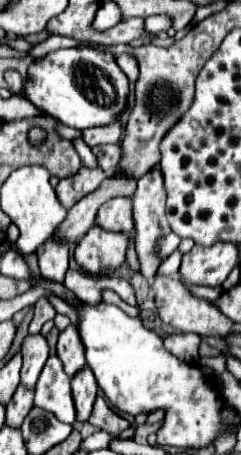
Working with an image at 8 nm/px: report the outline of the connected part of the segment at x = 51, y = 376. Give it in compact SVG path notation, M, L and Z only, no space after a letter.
M49 355L35 391L35 405L55 413L63 423L75 421L75 403L69 387L69 375L63 371L63 363L57 355Z

